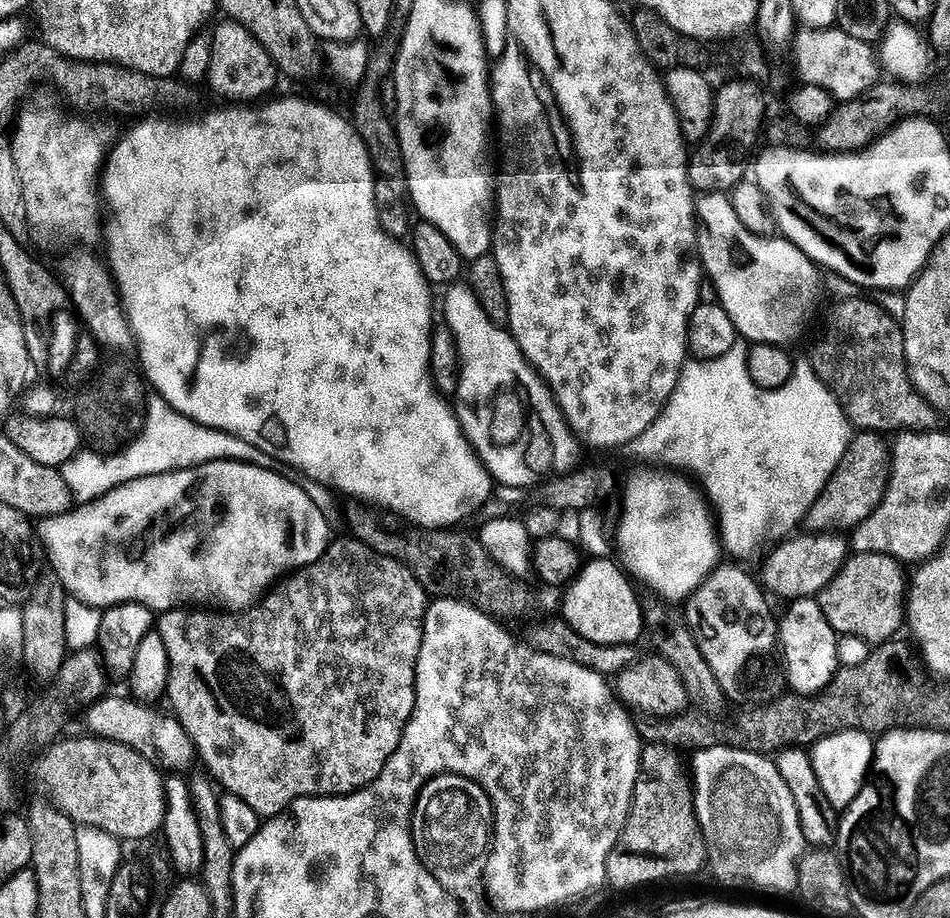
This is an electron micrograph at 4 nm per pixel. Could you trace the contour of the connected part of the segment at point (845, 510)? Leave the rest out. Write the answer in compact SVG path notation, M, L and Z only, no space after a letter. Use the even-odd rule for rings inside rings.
M861 431L853 435L848 453L842 458L840 469L830 478L824 488L824 493L814 502L808 511L806 524L816 534L832 534L836 528L849 528L855 530L865 524L878 510L884 501L884 493L890 479L890 448L884 445L885 437L874 432Z

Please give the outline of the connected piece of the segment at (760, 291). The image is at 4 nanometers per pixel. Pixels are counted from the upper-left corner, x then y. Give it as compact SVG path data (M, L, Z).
M722 193L701 195L696 202L698 217L698 260L703 271L708 272L716 287L715 299L730 314L741 337L753 345L772 344L787 349L795 340L804 336L822 294L822 272L798 246L783 238L771 240L768 236L755 236L749 225L744 224L735 212L731 199Z

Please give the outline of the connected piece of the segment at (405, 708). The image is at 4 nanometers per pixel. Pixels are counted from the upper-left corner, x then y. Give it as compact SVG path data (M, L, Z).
M349 538L349 540L333 539L329 543L327 550L322 554L322 558L313 564L307 564L305 568L299 569L287 577L283 582L277 583L265 595L264 599L254 608L249 608L247 612L226 612L223 610L193 610L188 606L173 608L171 612L165 612L159 617L158 631L162 642L166 642L166 654L170 658L170 670L168 672L168 691L166 693L167 703L172 703L171 711L179 720L181 726L188 733L189 739L195 745L197 753L204 758L204 764L208 767L208 772L224 787L225 793L232 793L244 800L246 806L256 812L257 817L271 818L279 816L280 813L290 808L294 801L301 800L303 796L351 796L353 792L359 792L376 783L377 778L382 774L386 762L396 753L398 746L404 737L406 726L416 709L416 682L418 673L418 658L426 648L426 617L430 607L430 597L428 591L421 586L418 578L403 562L396 560L392 556L385 556L384 553L376 551L363 540Z

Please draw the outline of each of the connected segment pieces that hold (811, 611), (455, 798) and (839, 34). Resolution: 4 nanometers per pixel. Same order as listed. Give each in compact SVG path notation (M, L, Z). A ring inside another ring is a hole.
M819 599L794 600L787 608L788 613L784 617L781 615L778 620L786 684L797 696L814 696L823 692L836 678L842 664L839 644L841 641L826 618Z
M445 774L439 777L438 782L427 784L420 791L418 812L418 823L414 828L416 852L420 856L420 861L432 875L432 879L445 893L454 892L464 900L472 899L479 892L481 895L484 864L488 860L494 835L494 813L488 791L478 782L465 776Z
M835 27L826 30L809 29L803 34L804 43L800 42L798 46L798 74L803 85L826 89L835 101L850 104L881 83L882 70L879 63L868 55L869 43L855 39L843 29Z

